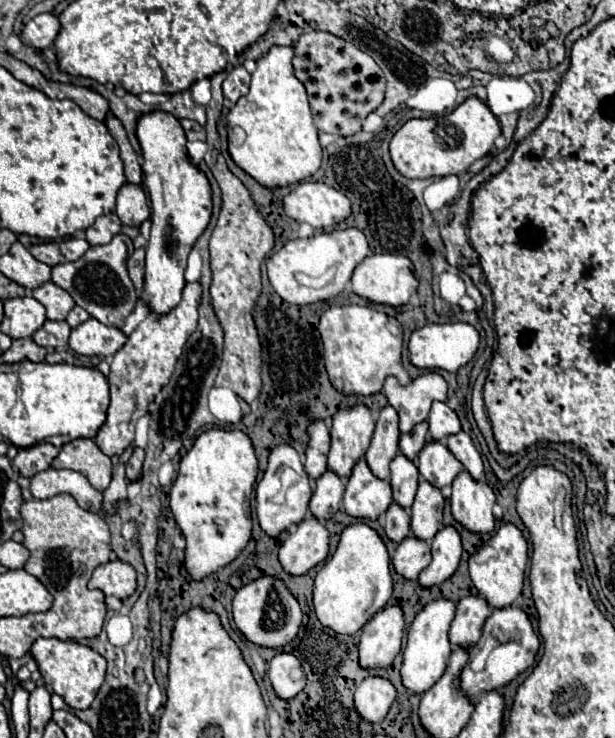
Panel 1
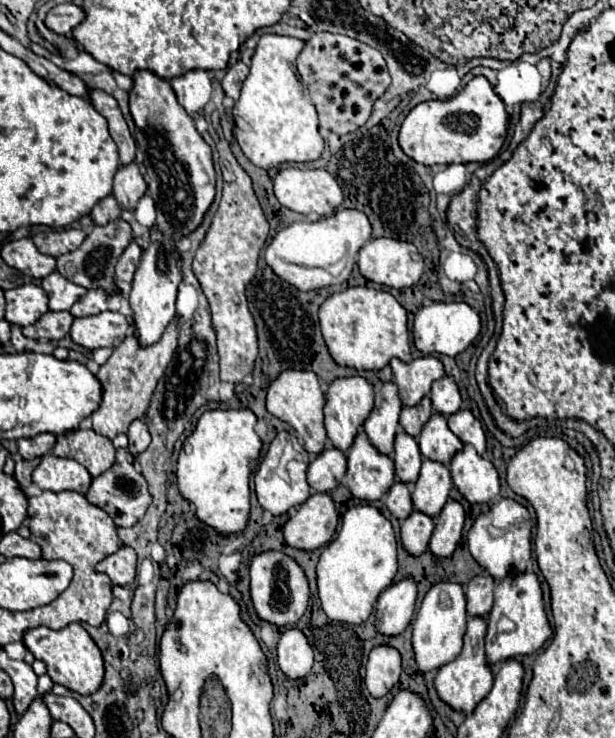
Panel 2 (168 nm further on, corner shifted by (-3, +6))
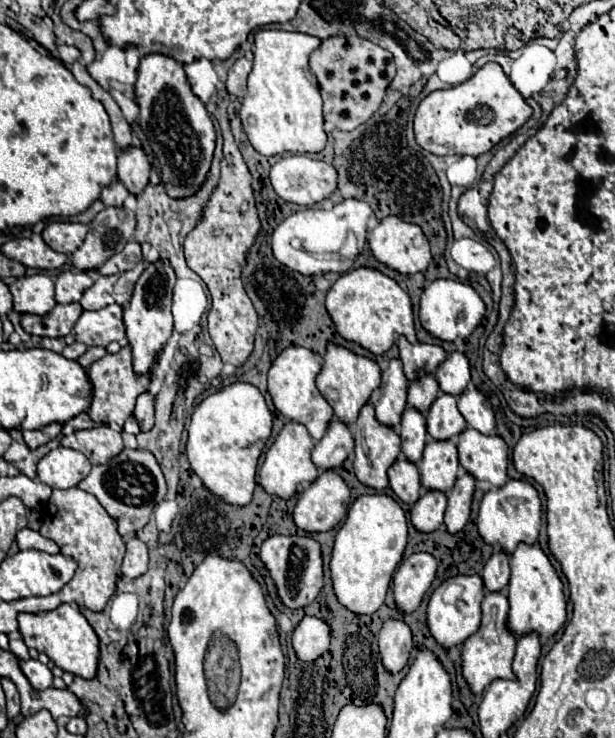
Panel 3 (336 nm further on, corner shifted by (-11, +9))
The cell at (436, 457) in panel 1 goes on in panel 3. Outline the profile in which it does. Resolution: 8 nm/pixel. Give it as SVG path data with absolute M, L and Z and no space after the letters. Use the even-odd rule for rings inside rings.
M439 393L427 411L427 433L433 439L451 439L467 427L467 421L457 409L457 397L449 393Z

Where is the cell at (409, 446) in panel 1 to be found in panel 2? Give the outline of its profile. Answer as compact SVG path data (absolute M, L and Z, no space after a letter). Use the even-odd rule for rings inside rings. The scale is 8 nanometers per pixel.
M423 398L423 402L419 402L419 406L413 406L413 408L403 408L401 410L401 418L399 418L399 424L401 428L417 438L423 430L423 426L427 424L427 420L431 418L433 414L433 408L431 408L431 400L429 398Z

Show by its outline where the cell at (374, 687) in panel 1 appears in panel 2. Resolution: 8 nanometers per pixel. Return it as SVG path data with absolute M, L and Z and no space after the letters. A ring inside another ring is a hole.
M377 646L369 654L367 670L365 670L365 686L373 698L383 698L389 694L401 674L401 656L395 648Z

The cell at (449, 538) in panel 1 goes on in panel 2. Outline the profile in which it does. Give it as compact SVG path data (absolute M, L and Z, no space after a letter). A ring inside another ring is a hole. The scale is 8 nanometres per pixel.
M449 500L437 518L437 526L429 542L429 552L433 556L449 558L455 552L463 532L463 518L463 506L455 500Z

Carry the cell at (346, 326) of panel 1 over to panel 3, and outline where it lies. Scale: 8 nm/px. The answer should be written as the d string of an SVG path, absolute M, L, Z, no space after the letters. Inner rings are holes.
M357 267L343 273L327 293L327 311L337 325L337 331L369 349L371 353L385 353L395 343L397 335L405 335L411 343L417 343L413 327L413 307L409 295L385 273L373 267Z

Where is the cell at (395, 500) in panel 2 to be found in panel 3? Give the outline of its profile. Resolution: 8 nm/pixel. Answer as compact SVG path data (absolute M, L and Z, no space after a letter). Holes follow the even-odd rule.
M399 457L389 469L389 487L395 491L395 495L405 503L415 503L421 493L421 479L419 469L415 463L411 463L405 457Z

